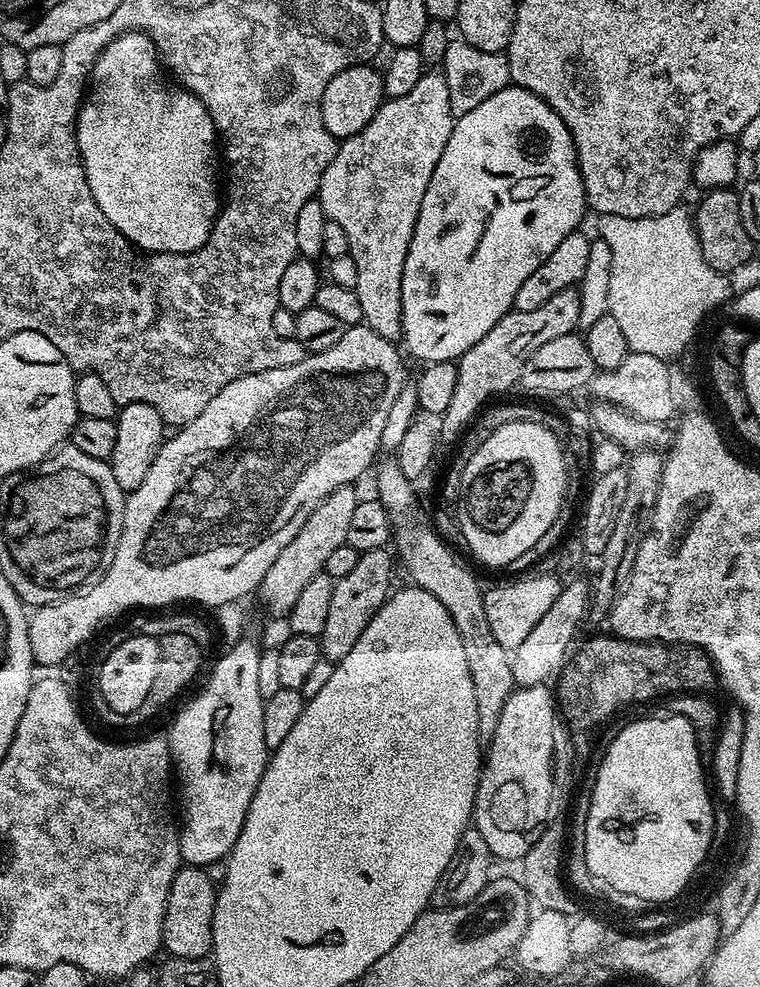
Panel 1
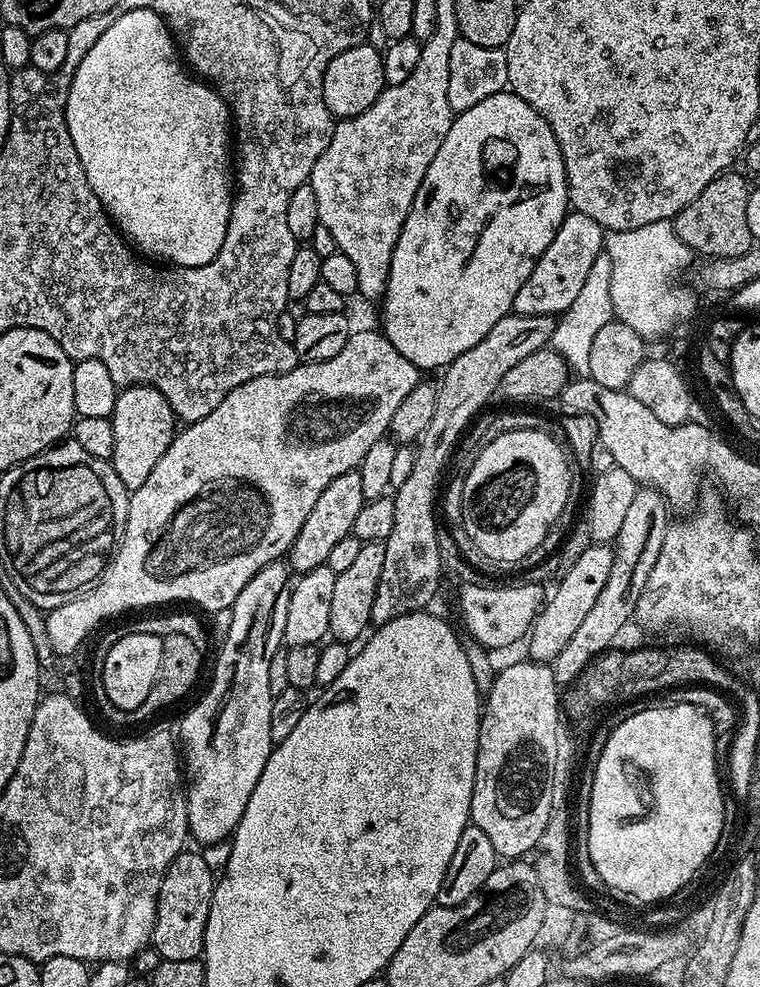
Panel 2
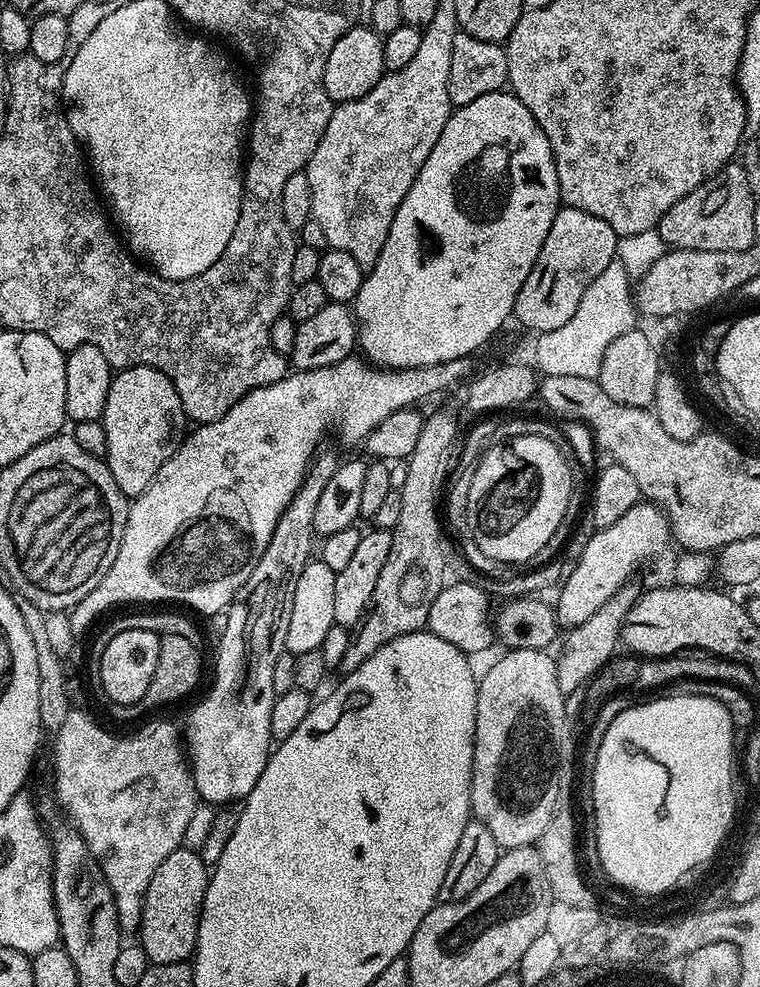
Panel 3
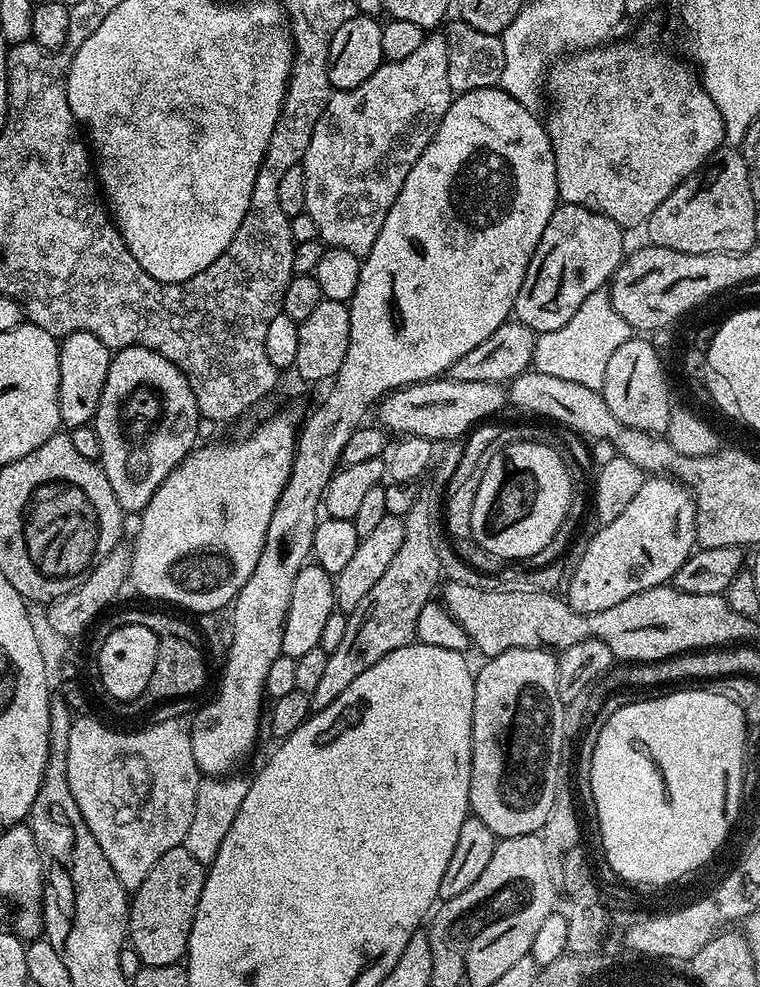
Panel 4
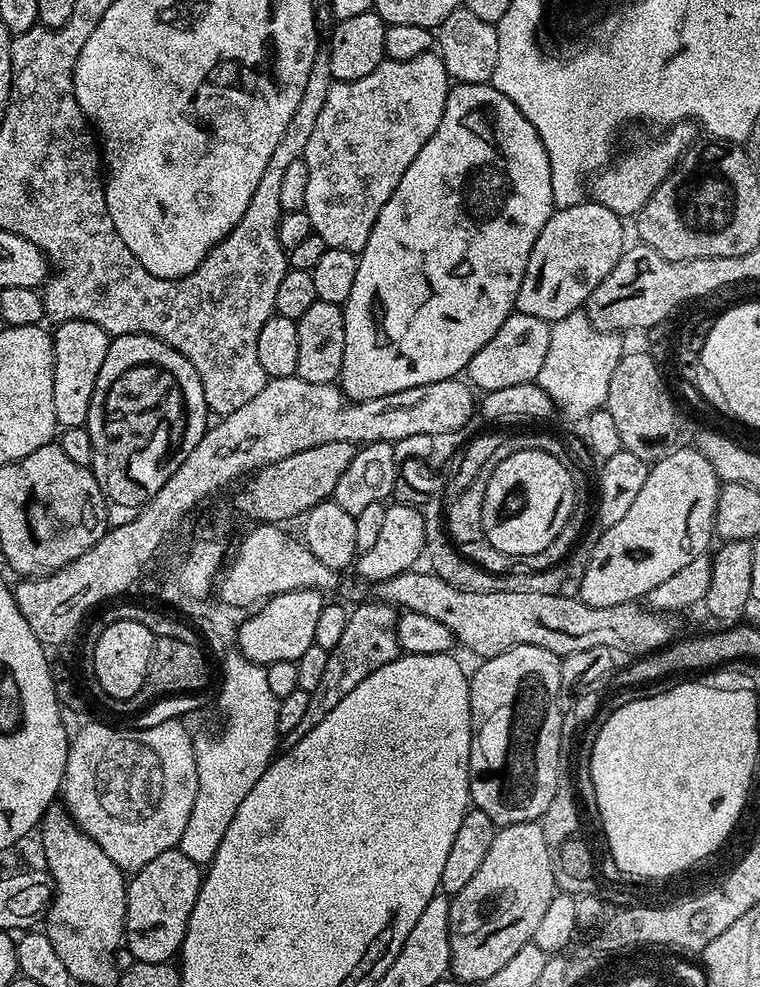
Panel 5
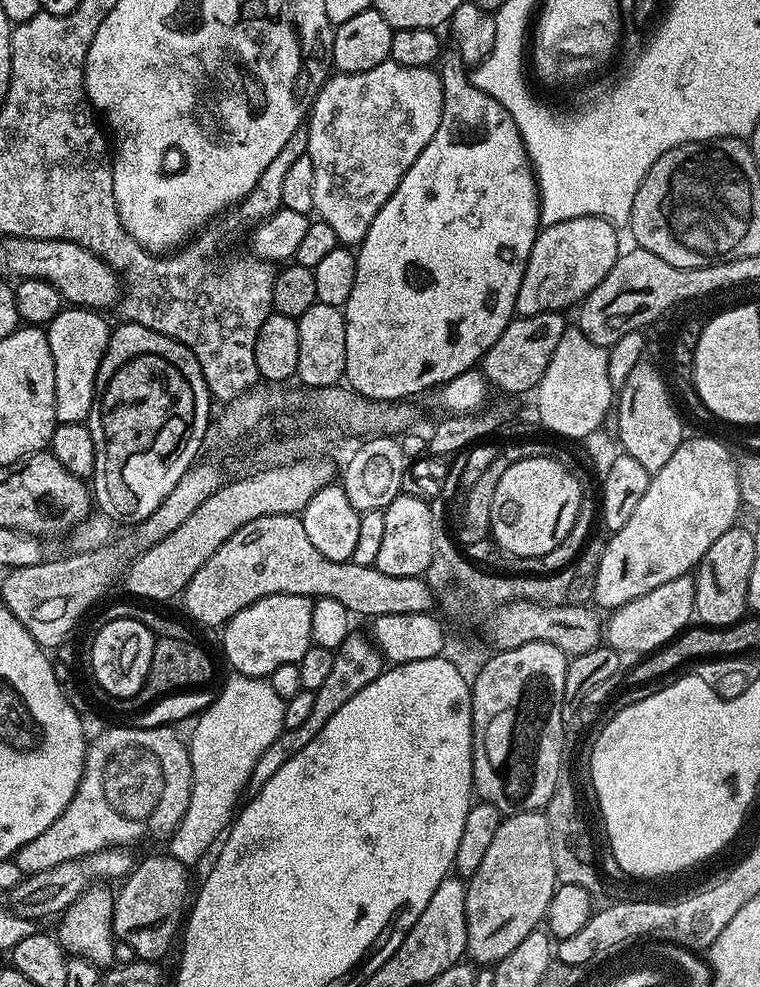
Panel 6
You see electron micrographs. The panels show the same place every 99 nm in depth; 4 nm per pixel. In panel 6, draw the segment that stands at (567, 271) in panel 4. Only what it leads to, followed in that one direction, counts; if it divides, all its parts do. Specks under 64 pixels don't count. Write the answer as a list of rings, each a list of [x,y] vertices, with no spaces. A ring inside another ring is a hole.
[[[601,216],[570,218],[570,222],[541,227],[522,274],[522,286],[518,286],[515,315],[564,312],[571,304],[579,305],[600,285],[602,278],[610,274],[614,262],[619,258],[622,245],[616,232],[617,225],[603,220]]]

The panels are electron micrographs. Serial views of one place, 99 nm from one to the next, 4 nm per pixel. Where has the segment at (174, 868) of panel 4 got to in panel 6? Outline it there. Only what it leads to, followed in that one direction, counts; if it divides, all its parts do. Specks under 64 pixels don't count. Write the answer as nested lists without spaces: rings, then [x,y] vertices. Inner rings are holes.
[[[163,854],[164,856],[148,856],[144,861],[137,863],[135,867],[133,867],[132,871],[128,873],[127,876],[124,877],[122,883],[119,885],[118,891],[114,896],[114,914],[112,915],[112,934],[116,937],[117,941],[121,945],[124,944],[129,948],[133,953],[131,954],[133,957],[139,958],[141,960],[151,960],[153,962],[163,961],[163,956],[167,954],[168,951],[172,948],[172,939],[177,939],[178,933],[181,931],[182,925],[186,920],[186,909],[190,904],[190,892],[188,896],[188,872],[189,869],[182,862],[178,862],[171,854]]]

